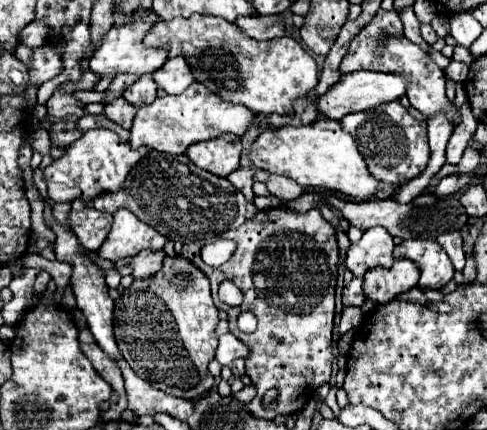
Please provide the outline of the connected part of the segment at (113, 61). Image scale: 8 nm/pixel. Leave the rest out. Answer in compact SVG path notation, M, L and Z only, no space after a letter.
M152 13L152 19L138 19L136 23L128 23L128 27L114 27L114 29L110 29L102 37L100 47L96 49L96 53L90 59L92 73L96 73L102 79L102 77L116 77L116 75L122 75L122 73L144 75L144 73L154 73L156 69L160 69L164 65L168 53L164 49L146 49L142 45L144 35L154 25L154 21L158 21L158 15Z

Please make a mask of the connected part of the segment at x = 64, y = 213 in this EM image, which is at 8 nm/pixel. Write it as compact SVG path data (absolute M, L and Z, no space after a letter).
M56 203L54 207L52 207L52 215L54 215L54 219L60 223L60 225L64 225L64 227L70 227L68 225L68 213L70 213L70 203Z

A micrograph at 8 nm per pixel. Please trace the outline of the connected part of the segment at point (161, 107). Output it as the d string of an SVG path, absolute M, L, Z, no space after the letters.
M192 83L180 95L164 95L158 97L154 103L144 105L138 109L132 129L130 129L130 147L138 149L142 145L164 151L164 153L184 153L190 145L214 139L222 133L236 133L244 135L254 119L254 113L248 111L244 105L224 103L216 99L202 83Z

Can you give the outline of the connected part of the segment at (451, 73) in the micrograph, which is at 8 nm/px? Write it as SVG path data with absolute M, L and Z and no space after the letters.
M452 61L448 67L446 67L446 75L450 77L450 79L454 79L456 83L462 83L464 79L466 79L466 75L468 75L468 63L462 63L462 61Z

